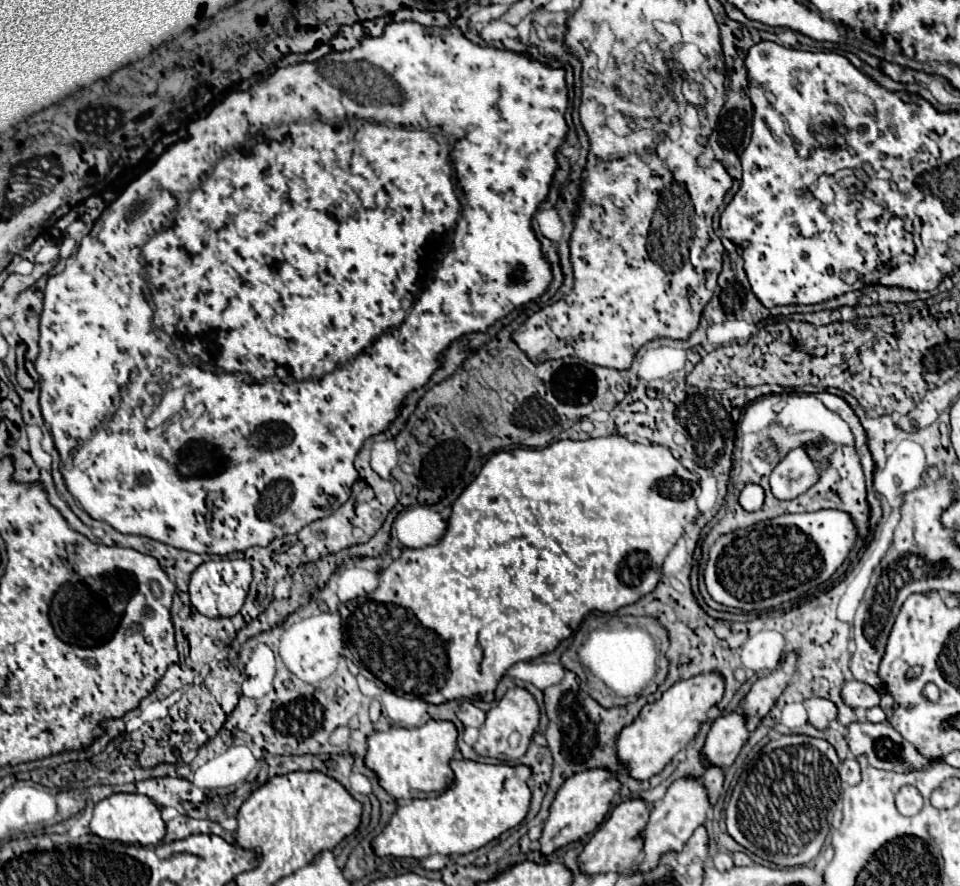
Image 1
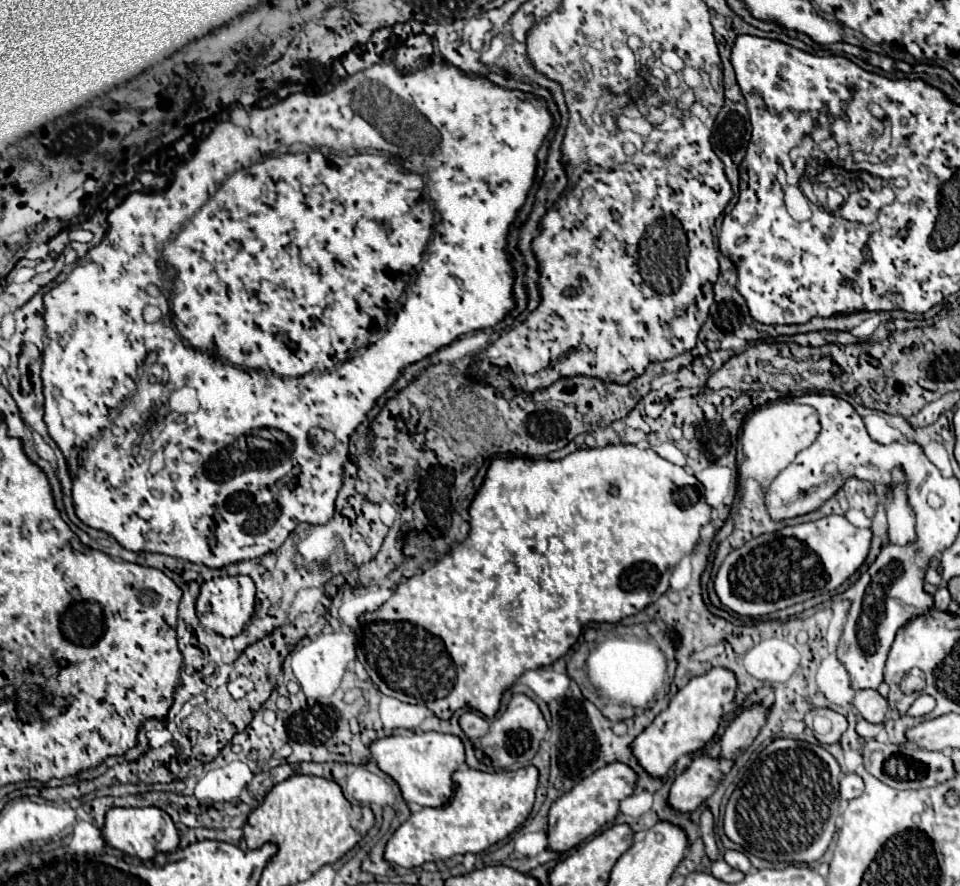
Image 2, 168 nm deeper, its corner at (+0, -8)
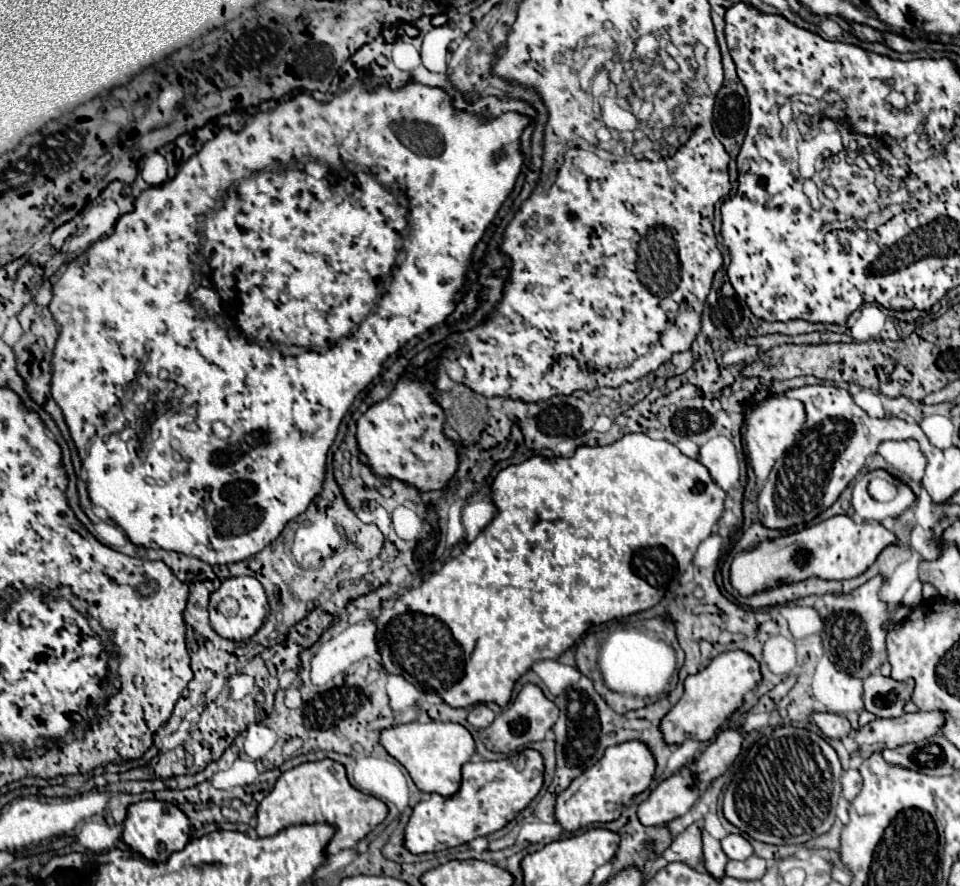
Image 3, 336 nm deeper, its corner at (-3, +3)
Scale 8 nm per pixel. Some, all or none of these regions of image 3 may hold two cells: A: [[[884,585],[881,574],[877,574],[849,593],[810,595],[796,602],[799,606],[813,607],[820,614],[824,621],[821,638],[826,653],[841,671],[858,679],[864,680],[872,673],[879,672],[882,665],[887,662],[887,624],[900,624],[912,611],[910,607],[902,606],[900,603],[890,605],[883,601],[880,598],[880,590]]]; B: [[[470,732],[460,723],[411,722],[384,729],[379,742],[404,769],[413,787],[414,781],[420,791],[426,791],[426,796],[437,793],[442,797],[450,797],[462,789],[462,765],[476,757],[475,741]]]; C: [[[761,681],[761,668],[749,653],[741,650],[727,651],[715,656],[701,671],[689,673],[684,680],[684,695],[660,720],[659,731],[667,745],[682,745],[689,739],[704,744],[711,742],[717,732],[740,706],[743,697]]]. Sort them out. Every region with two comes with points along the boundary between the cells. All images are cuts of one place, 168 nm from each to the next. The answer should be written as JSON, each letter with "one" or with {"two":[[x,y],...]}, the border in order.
{"A":"one","B":"one","C":"one"}

